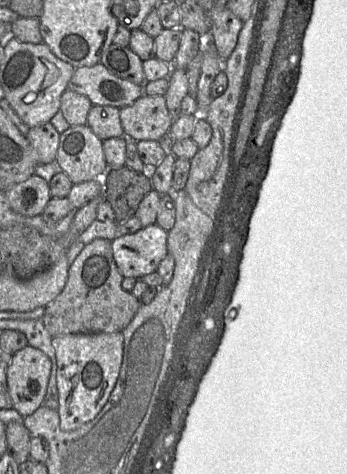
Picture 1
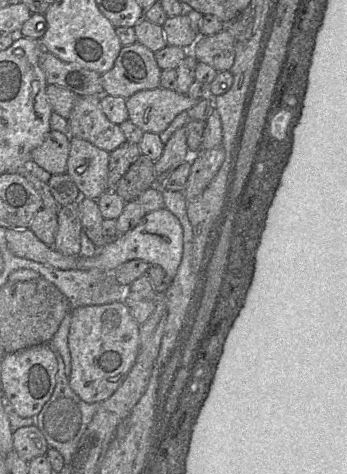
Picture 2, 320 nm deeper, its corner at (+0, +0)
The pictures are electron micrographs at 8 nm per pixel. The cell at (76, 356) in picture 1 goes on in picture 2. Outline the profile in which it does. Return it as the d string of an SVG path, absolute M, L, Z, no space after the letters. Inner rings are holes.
M124 301L70 310L68 347L71 357L69 385L87 403L101 403L120 386L133 366L139 347L140 325Z

